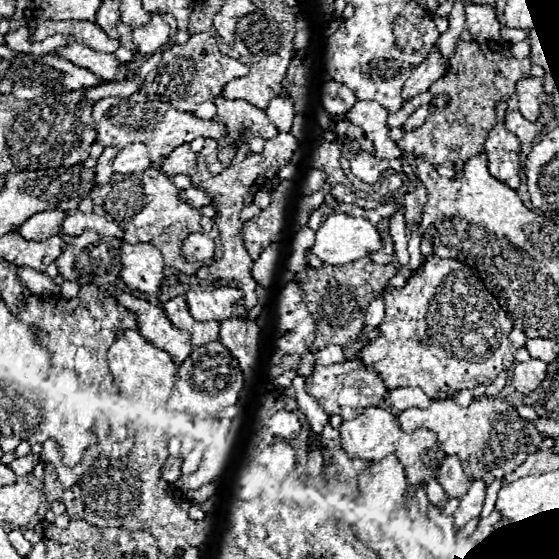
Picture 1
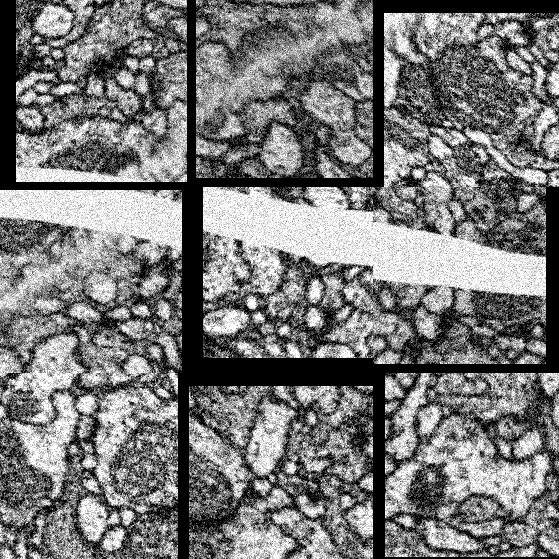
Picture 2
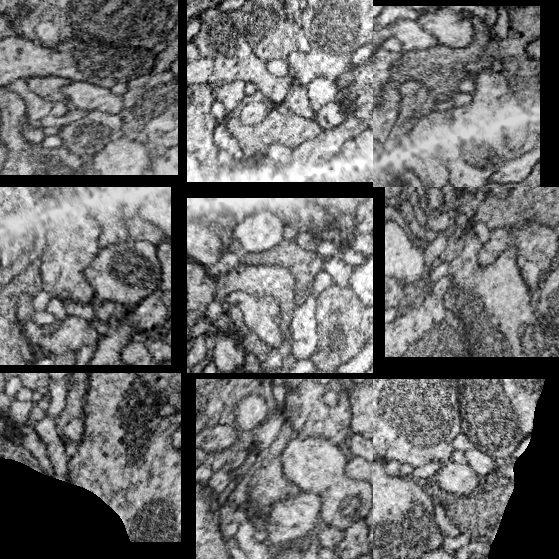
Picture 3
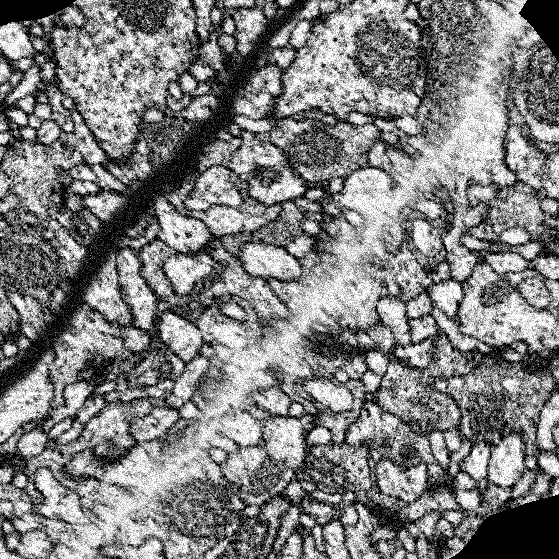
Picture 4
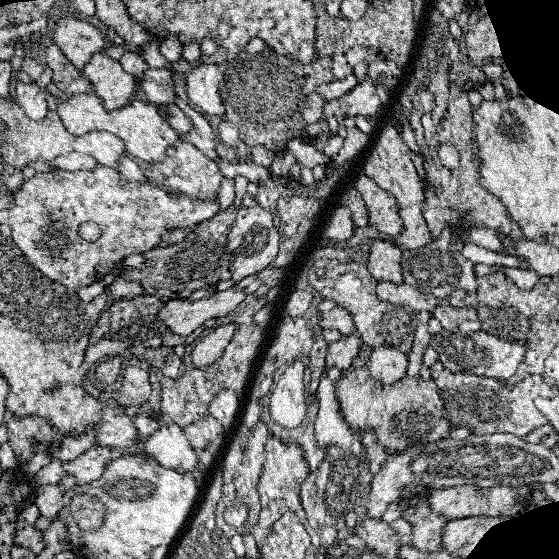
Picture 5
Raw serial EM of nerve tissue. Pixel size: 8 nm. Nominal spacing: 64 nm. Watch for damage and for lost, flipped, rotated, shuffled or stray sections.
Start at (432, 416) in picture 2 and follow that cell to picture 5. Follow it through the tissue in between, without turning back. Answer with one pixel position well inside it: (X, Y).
(171, 449)

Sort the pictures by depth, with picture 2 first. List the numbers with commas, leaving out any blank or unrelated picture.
2, 3, 1, 4, 5

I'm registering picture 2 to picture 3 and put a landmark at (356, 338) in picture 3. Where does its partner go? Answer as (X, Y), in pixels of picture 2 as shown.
(221, 403)

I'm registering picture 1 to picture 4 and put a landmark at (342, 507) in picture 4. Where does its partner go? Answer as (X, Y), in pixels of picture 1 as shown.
(165, 36)

